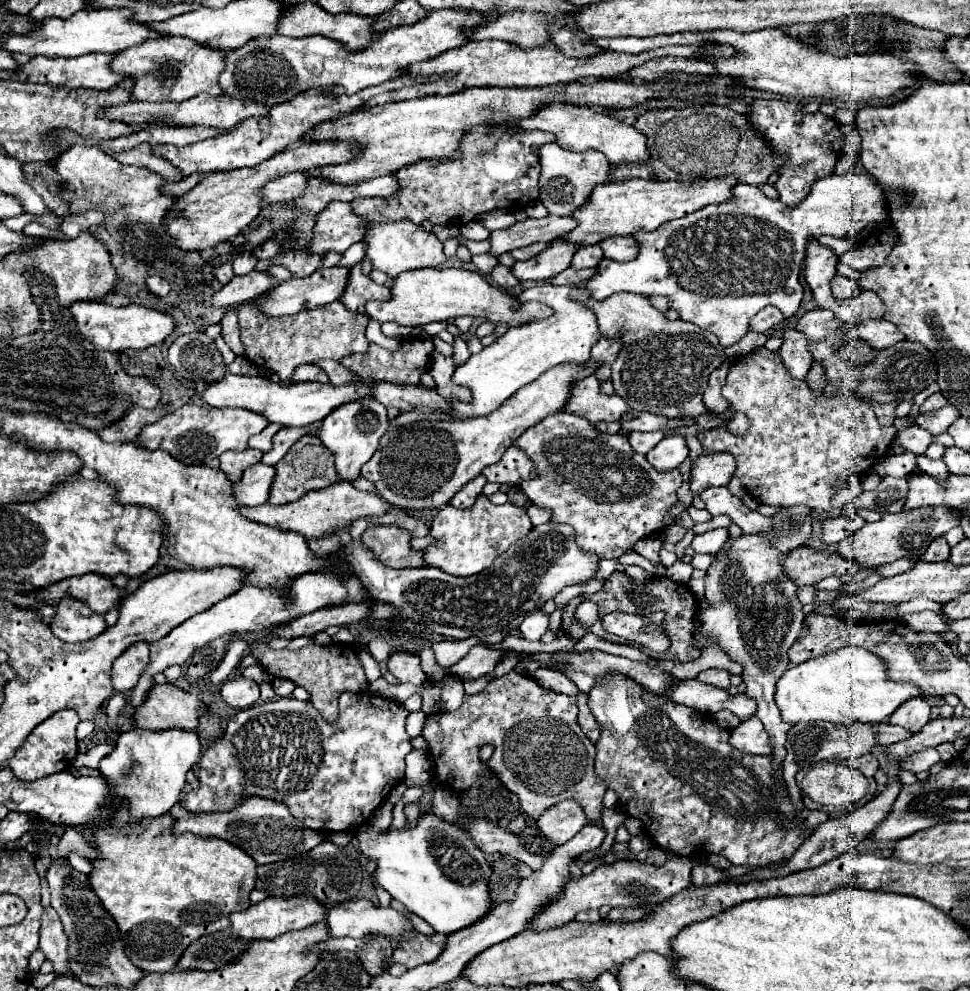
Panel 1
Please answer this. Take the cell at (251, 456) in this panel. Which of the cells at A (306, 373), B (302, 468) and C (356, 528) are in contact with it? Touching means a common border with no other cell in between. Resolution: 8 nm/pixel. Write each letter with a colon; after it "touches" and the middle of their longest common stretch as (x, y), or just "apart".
A: apart
B: apart
C: apart

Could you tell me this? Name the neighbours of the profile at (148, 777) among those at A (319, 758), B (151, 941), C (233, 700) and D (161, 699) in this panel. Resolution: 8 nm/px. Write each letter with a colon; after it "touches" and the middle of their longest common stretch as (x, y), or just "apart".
A: touches (200, 756)
B: touches (153, 817)
C: apart
D: touches (163, 729)

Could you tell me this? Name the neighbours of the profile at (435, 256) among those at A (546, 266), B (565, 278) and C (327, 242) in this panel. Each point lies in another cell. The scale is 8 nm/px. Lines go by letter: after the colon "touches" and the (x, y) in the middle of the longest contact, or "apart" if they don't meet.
A: apart
B: apart
C: touches (367, 231)

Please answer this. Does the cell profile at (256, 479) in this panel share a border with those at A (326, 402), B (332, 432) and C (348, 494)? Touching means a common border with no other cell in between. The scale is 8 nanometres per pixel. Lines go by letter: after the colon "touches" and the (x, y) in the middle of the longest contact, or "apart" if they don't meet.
A: apart
B: apart
C: touches (254, 506)

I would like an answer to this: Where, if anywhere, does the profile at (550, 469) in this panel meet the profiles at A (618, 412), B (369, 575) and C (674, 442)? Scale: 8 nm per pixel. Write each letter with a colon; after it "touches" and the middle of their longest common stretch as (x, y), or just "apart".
A: touches (580, 415)
B: touches (575, 538)
C: touches (656, 468)

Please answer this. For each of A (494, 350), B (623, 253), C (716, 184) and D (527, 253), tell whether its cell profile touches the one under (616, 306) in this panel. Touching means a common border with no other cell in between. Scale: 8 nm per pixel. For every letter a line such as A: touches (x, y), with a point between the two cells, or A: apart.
A: touches (587, 308)
B: apart
C: apart
D: apart

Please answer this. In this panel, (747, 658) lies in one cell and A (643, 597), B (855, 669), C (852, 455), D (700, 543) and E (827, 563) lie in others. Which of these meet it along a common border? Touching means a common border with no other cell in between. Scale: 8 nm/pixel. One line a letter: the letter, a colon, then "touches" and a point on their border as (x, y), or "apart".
A: touches (694, 632)
B: touches (774, 697)
C: touches (796, 504)
D: touches (722, 544)
E: touches (784, 568)

